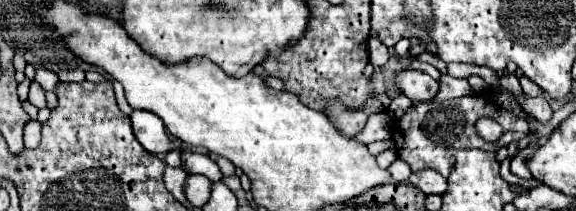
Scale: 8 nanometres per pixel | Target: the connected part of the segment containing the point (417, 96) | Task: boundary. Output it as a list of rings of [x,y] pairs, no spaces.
[[[402,71],[394,77],[396,87],[400,93],[404,93],[406,97],[410,97],[414,103],[420,101],[430,101],[436,97],[438,93],[438,81],[432,79],[428,73],[424,71]]]

